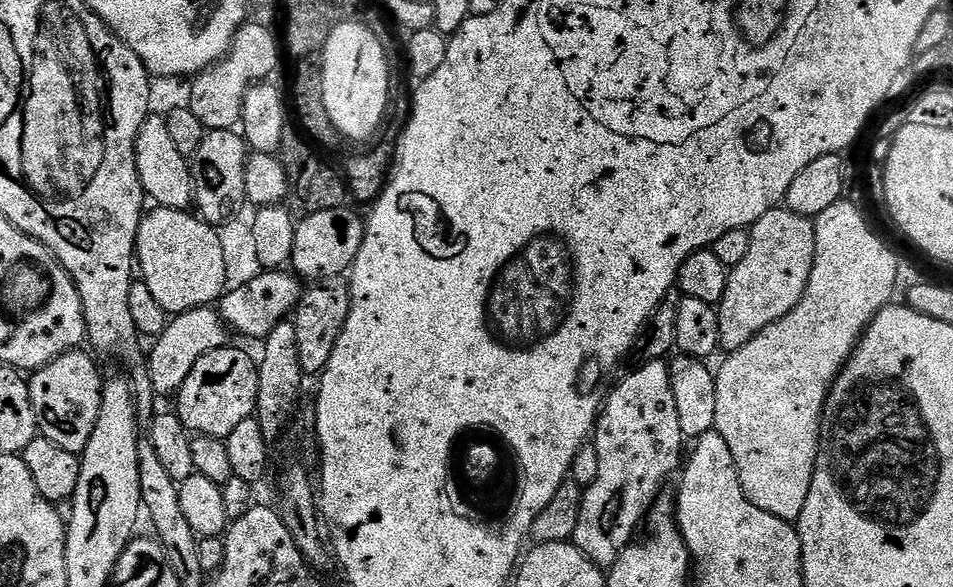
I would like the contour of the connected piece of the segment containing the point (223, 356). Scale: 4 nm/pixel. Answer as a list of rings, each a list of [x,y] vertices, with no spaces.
[[[225,346],[207,352],[186,374],[179,392],[175,393],[174,415],[189,433],[227,441],[243,420],[253,419],[258,398],[257,365],[244,352]]]

